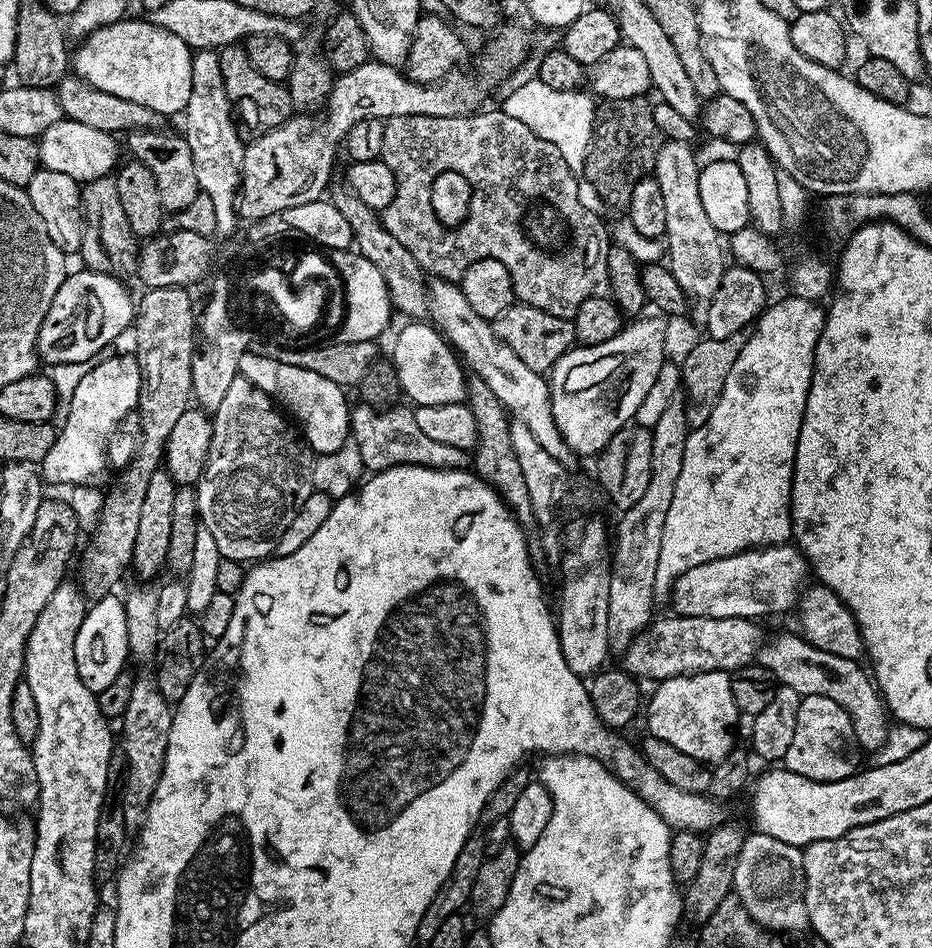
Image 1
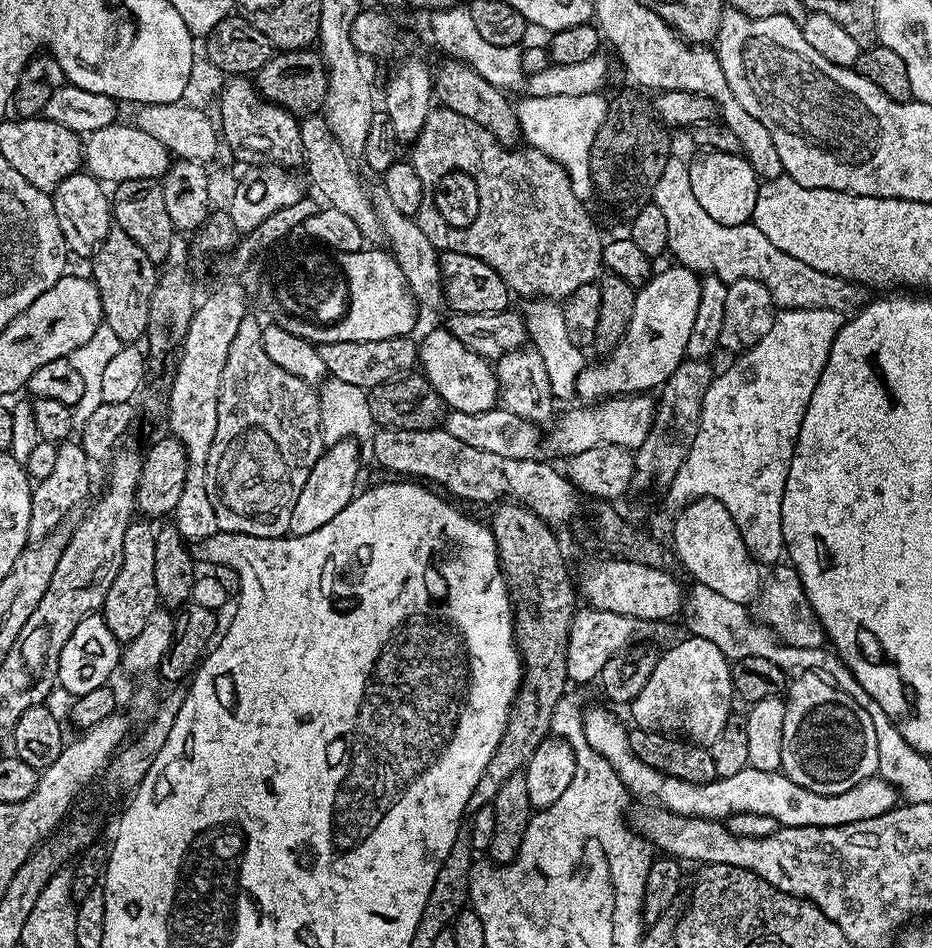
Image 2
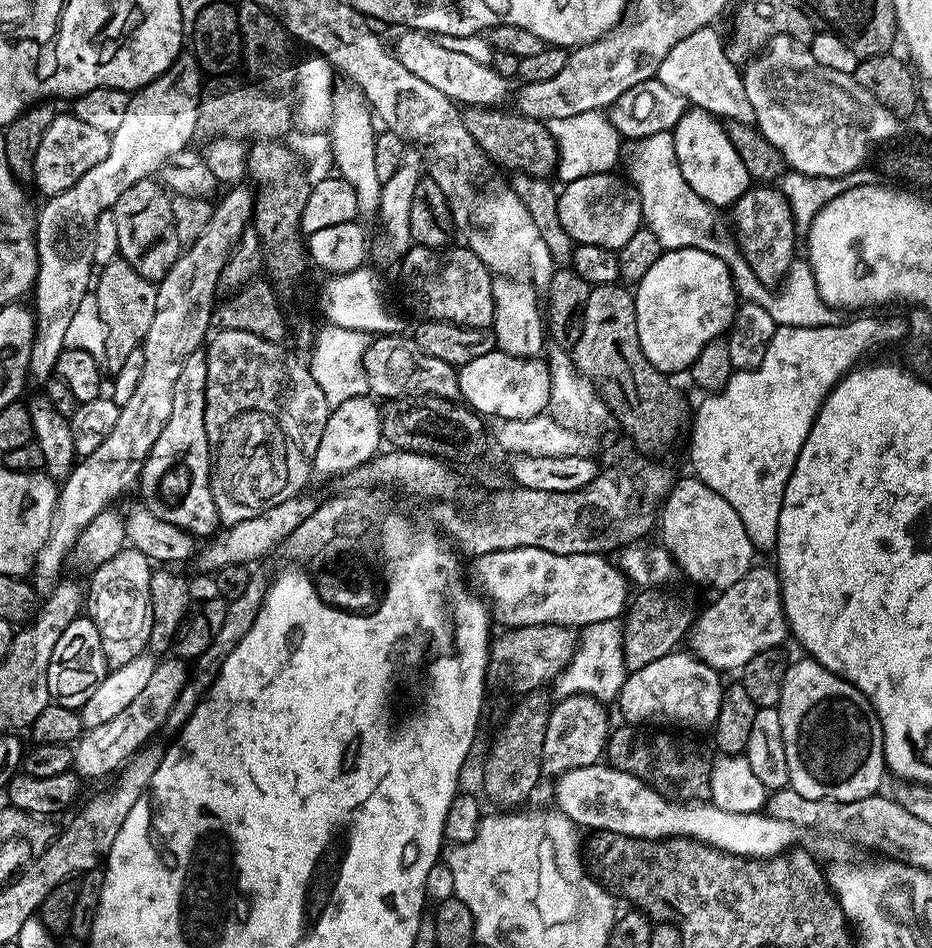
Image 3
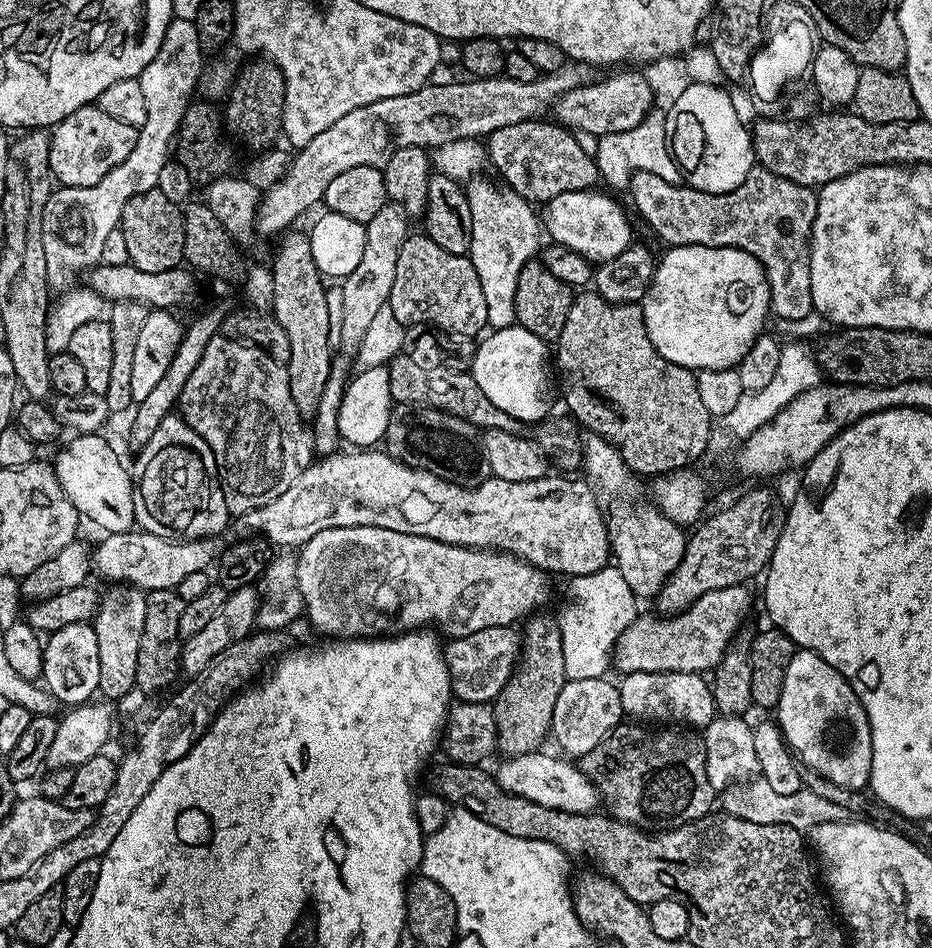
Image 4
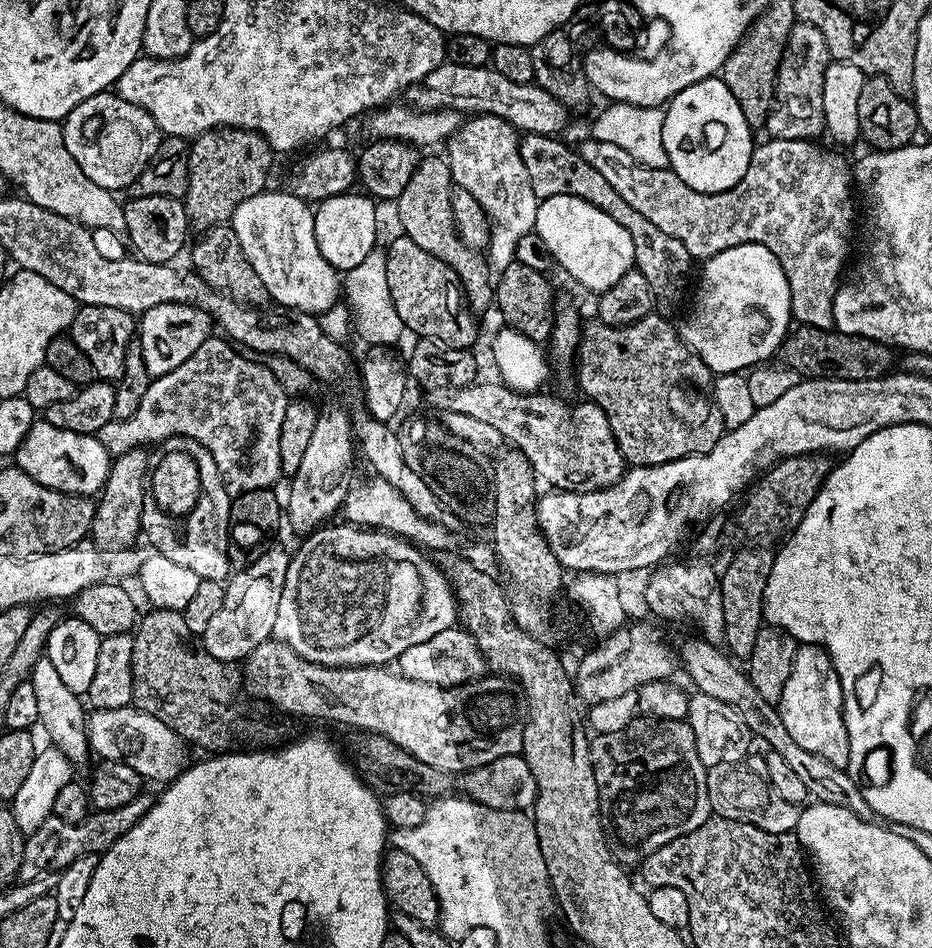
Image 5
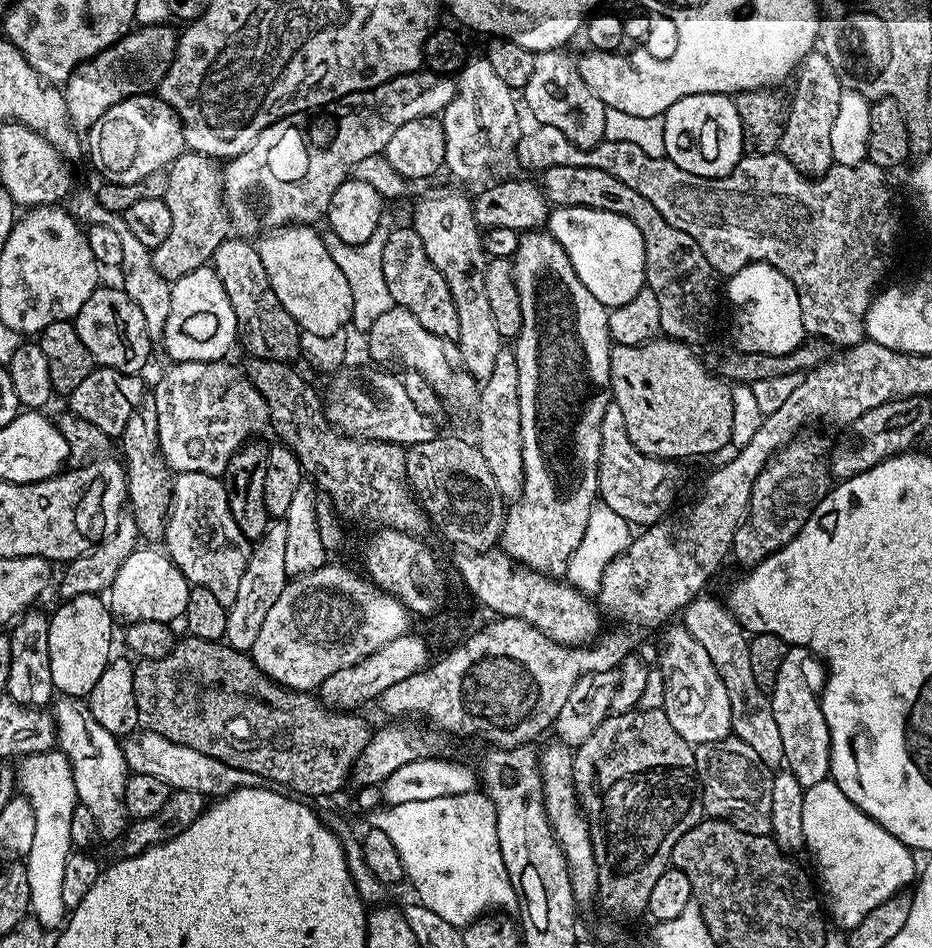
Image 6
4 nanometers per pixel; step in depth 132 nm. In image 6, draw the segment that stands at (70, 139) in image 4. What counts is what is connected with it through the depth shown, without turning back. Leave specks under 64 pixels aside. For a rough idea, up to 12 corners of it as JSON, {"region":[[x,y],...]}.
{"region":[[131,96],[86,132],[109,184],[138,182],[185,151],[180,116]]}

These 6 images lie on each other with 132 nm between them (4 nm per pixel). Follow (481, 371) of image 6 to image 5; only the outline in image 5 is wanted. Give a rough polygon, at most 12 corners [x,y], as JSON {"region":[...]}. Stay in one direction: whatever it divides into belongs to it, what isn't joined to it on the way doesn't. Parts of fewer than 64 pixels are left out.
{"region":[[447,159],[419,161],[394,202],[403,235],[460,279],[467,307],[494,304],[487,261],[462,242]]}

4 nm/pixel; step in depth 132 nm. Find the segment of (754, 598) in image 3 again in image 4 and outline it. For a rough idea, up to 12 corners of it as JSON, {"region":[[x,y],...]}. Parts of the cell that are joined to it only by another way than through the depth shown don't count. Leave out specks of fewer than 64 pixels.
{"region":[[743,584],[685,612],[640,614],[611,663],[708,674],[745,627]]}

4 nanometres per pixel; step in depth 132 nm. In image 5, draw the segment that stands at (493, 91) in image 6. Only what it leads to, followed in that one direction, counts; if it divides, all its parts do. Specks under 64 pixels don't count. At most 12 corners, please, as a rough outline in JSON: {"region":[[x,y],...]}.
{"region":[[472,116],[445,150],[453,183],[489,218],[500,275],[532,232],[539,200],[519,133]]}

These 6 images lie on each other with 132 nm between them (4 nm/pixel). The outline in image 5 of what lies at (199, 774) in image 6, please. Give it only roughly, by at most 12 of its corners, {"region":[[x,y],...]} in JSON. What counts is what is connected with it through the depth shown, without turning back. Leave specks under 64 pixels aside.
{"region":[[135,705],[93,709],[89,749],[171,783],[185,741]]}

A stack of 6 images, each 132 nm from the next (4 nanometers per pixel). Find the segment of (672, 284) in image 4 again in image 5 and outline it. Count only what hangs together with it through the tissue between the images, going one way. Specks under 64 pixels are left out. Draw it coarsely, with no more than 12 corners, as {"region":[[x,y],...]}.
{"region":[[761,244],[703,261],[678,324],[714,374],[771,361],[794,297]]}

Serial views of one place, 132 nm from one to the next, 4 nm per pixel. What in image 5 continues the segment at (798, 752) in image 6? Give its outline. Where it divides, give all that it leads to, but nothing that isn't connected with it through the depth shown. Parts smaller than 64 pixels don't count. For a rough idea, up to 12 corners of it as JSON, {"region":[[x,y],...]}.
{"region":[[800,644],[778,707],[802,750],[847,769],[840,679]]}

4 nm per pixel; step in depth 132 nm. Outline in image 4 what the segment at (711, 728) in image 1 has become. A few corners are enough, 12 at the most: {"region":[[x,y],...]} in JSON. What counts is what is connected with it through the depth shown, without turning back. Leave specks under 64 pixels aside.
{"region":[[629,672],[624,716],[703,730],[717,715],[698,672]]}

